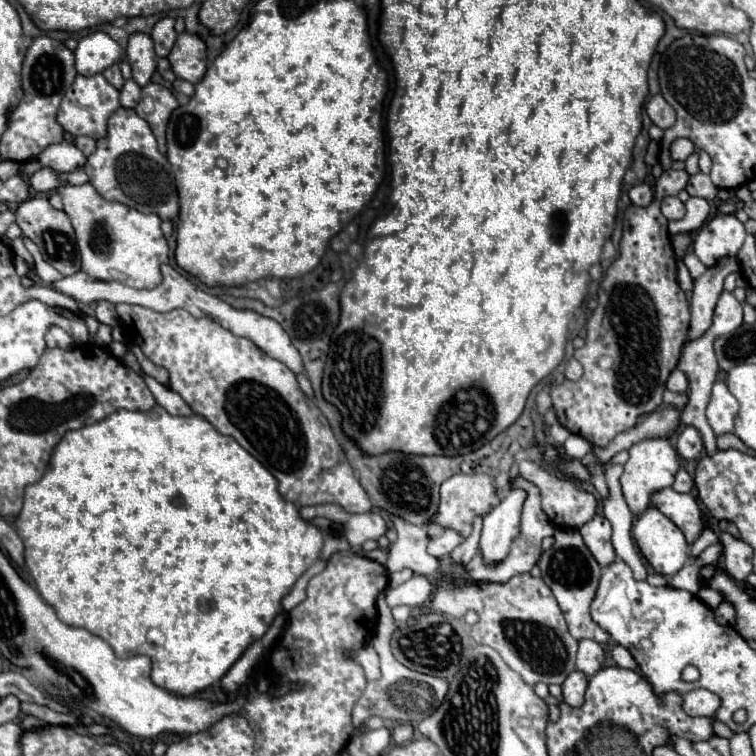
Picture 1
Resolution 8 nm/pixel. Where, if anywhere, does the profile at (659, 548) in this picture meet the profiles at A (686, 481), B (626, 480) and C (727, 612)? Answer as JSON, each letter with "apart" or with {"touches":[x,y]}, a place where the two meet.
{"A":"apart","B":{"touches":[643,511]},"C":"apart"}

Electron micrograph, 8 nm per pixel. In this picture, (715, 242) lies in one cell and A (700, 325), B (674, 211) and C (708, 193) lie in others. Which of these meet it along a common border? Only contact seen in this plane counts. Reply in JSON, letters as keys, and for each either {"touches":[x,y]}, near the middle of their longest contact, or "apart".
{"A":{"touches":[720,260]},"B":"apart","C":"apart"}

